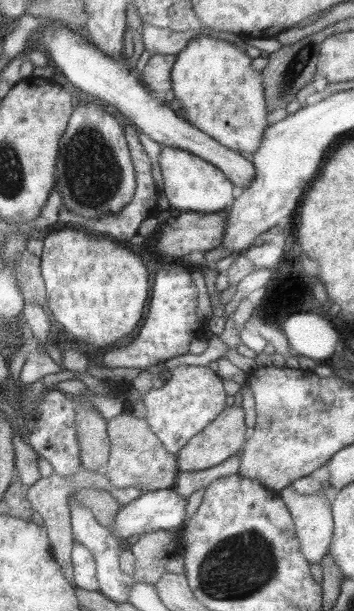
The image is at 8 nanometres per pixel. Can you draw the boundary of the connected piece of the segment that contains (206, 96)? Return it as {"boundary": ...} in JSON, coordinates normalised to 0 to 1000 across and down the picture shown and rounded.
{"boundary":[[[554,57],[500,88],[483,128],[497,173],[523,182],[525,196],[537,203],[658,247],[698,255],[723,249],[757,206],[751,191],[763,183],[749,165],[743,121],[715,110],[715,95],[644,67],[588,57]]]}

